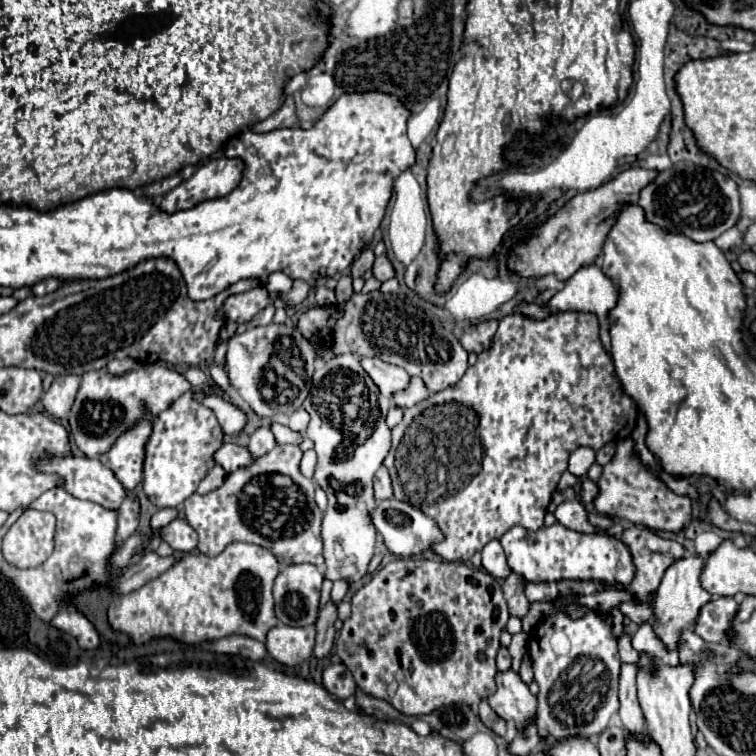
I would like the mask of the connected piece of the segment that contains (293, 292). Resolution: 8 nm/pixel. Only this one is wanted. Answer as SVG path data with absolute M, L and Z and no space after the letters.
M296 279L288 295L272 295L272 297L274 297L274 299L280 297L280 299L284 299L288 305L296 305L296 303L302 303L302 301L306 299L308 291L310 291L310 285L308 285L306 281L302 281L302 279Z

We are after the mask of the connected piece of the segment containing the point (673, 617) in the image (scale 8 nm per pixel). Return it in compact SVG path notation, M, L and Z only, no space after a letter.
M688 555L682 559L676 559L664 573L660 581L660 589L656 591L656 601L654 601L654 631L660 637L660 641L668 649L676 649L682 627L688 623L694 623L700 607L712 599L712 595L700 585L700 573L702 573L704 561L700 555Z

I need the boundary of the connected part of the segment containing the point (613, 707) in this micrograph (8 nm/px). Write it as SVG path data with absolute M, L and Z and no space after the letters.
M556 611L530 633L528 655L534 665L534 681L540 687L536 695L540 737L552 735L564 739L570 735L600 735L608 727L608 719L618 711L620 675L616 637L604 621L604 615L588 611L584 617L572 619L564 611Z

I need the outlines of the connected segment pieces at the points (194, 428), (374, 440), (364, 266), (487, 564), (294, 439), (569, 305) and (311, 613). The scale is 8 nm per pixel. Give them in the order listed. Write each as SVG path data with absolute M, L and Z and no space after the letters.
M192 391L176 399L162 415L156 417L150 441L146 443L144 493L158 509L180 507L198 483L214 467L212 453L222 445L222 429L216 415L192 399Z
M338 355L326 363L318 363L304 409L312 417L306 437L314 441L318 453L314 477L328 493L328 509L322 519L322 539L326 577L332 581L346 577L362 579L364 567L356 561L366 561L368 571L368 563L376 553L376 529L370 521L370 513L376 505L372 477L390 449L390 429L384 421L390 405L392 401L380 395L356 355Z
M364 249L358 259L352 263L352 277L362 277L368 269L372 269L374 263L374 251L372 249Z
M492 539L484 549L482 549L482 567L496 579L506 579L510 569L506 565L504 549L498 539Z
M270 423L270 429L272 429L278 445L284 445L284 443L298 445L298 443L302 443L302 433L300 431L292 431L290 427L280 425L280 423Z
M588 265L582 267L580 271L576 271L566 283L564 287L546 303L526 303L522 301L518 305L518 311L522 311L528 317L536 317L536 319L544 319L548 317L548 313L564 313L568 309L572 311L586 311L586 313L594 313L600 319L600 333L602 333L602 345L606 349L606 353L610 355L610 335L608 335L608 323L606 323L606 315L608 311L616 305L618 301L618 287L602 273L602 269L598 265Z
M288 565L274 583L276 617L284 625L314 625L320 609L320 587L324 575L314 565Z

